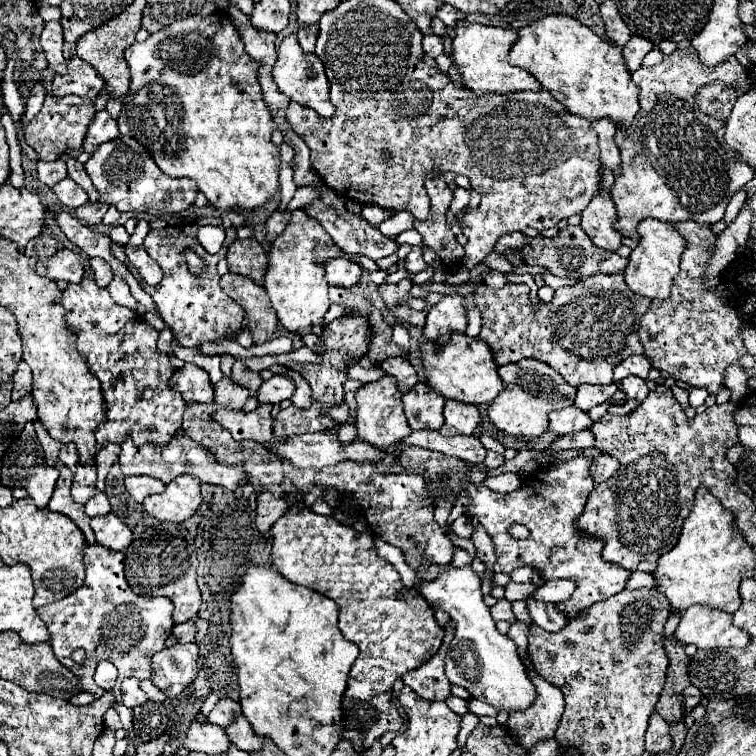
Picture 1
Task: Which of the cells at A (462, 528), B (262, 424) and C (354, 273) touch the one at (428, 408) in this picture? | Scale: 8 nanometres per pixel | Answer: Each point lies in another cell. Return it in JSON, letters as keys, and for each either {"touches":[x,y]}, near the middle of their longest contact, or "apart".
{"A":"apart","B":"apart","C":"apart"}

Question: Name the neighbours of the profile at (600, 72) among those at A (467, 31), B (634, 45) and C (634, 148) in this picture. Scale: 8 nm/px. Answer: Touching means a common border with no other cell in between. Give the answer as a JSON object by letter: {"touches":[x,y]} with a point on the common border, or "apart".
{"A":{"touches":[521,67]},"B":{"touches":[624,61]},"C":{"touches":[639,101]}}

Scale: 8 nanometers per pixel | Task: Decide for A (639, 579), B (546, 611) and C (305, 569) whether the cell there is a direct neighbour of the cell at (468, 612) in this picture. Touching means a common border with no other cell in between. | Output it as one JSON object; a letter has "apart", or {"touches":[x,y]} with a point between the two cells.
{"A":"apart","B":"apart","C":{"touches":[421,598]}}

